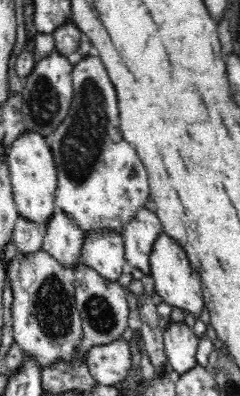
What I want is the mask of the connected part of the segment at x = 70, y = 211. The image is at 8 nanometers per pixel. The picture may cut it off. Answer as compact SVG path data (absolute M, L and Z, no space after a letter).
M92 52L73 66L72 83L74 98L68 118L65 118L52 136L44 138L49 151L53 154L58 178L54 201L84 233L111 231L122 235L125 226L134 220L136 214L149 200L148 170L134 146L123 138L116 87L111 82L111 77L97 53Z

